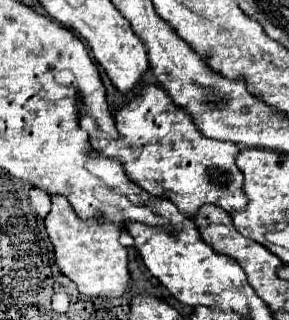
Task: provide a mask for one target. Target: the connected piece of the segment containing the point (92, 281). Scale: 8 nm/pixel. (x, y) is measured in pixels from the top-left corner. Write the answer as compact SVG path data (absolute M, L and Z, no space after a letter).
M51 196L51 212L45 216L45 230L55 248L55 262L59 270L77 284L79 292L85 296L123 296L129 286L127 270L127 250L121 246L121 228L111 222L81 220L65 196Z

